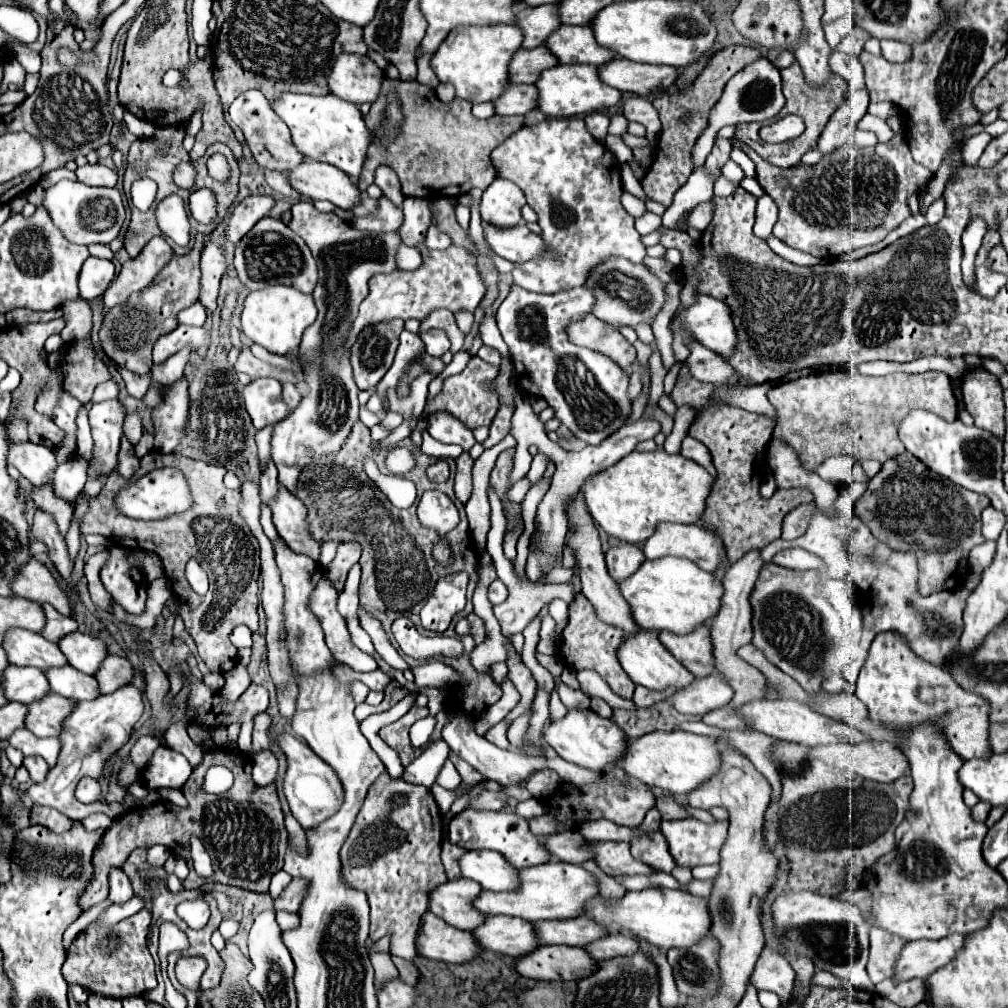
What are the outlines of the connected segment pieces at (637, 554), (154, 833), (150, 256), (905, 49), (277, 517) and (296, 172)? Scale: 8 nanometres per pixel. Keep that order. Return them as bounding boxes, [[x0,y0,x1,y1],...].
[[606,544,644,580],[78,748,286,912],[102,236,174,312],[880,40,910,62],[270,484,320,560],[286,160,360,210]]

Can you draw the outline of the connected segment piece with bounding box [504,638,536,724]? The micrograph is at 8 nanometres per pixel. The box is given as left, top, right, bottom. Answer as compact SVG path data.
M506 638L506 648L508 648L508 668L510 668L508 678L512 680L514 688L520 692L518 706L514 710L510 710L510 714L504 718L508 724L512 724L516 718L520 718L524 712L530 710L530 704L534 700L534 694L536 694L536 680L534 680L532 672L526 668L526 664L522 662L516 648L512 646L510 638Z

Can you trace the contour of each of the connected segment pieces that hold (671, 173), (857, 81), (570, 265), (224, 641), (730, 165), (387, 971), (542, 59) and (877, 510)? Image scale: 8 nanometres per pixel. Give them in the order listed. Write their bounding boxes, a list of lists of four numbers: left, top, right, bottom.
[[644,44,762,206],[830,50,864,88],[492,116,646,294],[80,450,258,674],[722,160,744,182],[367,939,399,991],[508,46,556,84],[856,452,990,596]]

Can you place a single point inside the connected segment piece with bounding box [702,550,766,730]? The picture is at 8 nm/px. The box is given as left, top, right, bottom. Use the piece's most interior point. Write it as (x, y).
(731, 629)

